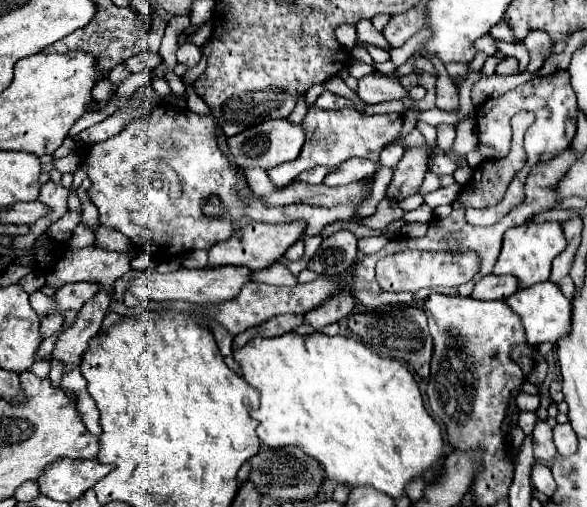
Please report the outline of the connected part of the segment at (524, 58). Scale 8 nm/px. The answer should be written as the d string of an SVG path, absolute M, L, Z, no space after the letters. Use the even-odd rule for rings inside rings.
M498 41L498 51L504 53L504 55L512 55L519 61L519 73L526 71L528 67L528 61L530 61L530 53L526 49L524 43L504 43L504 41Z

